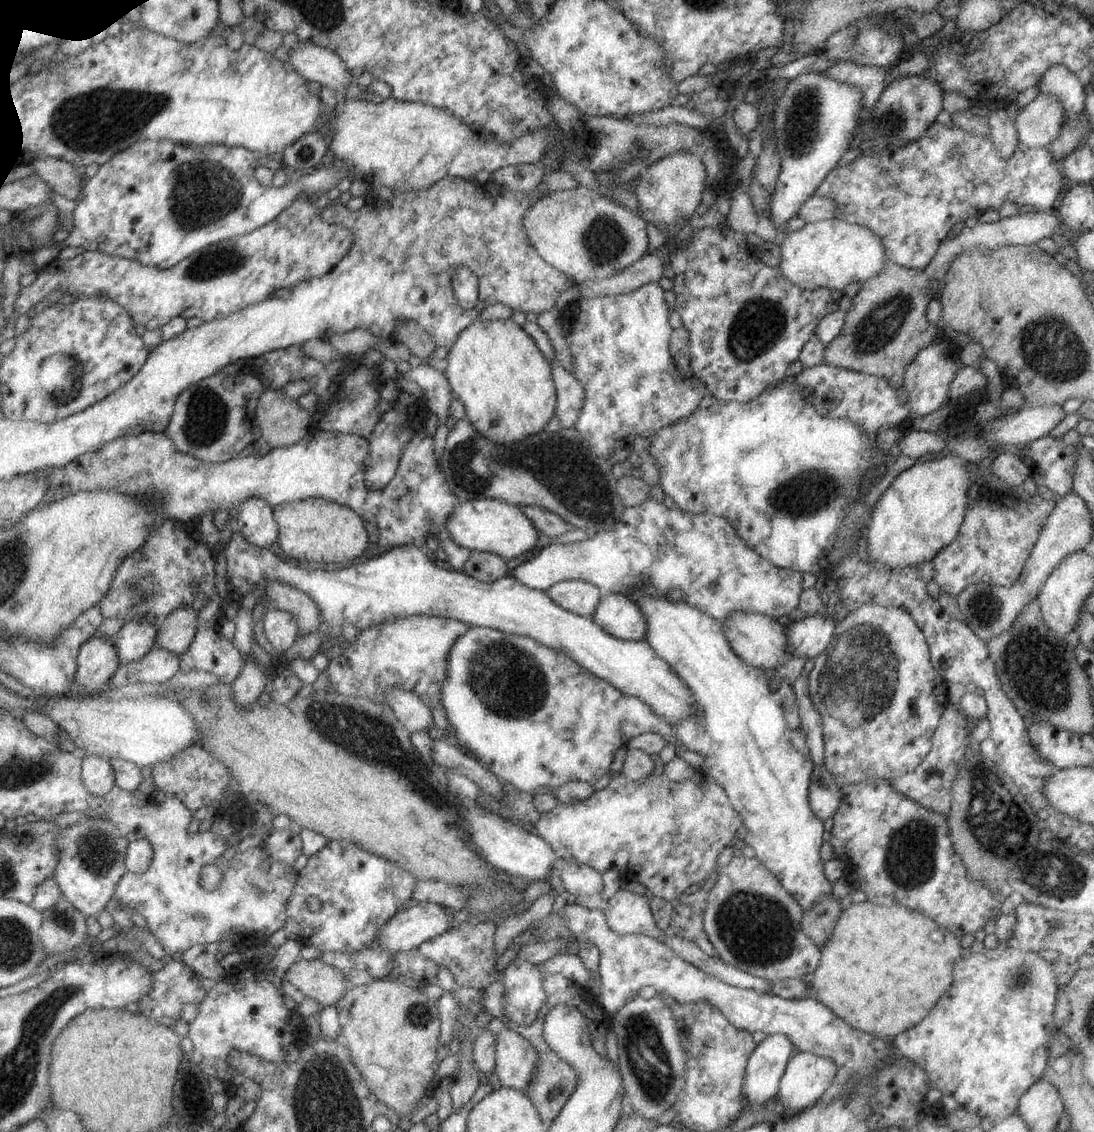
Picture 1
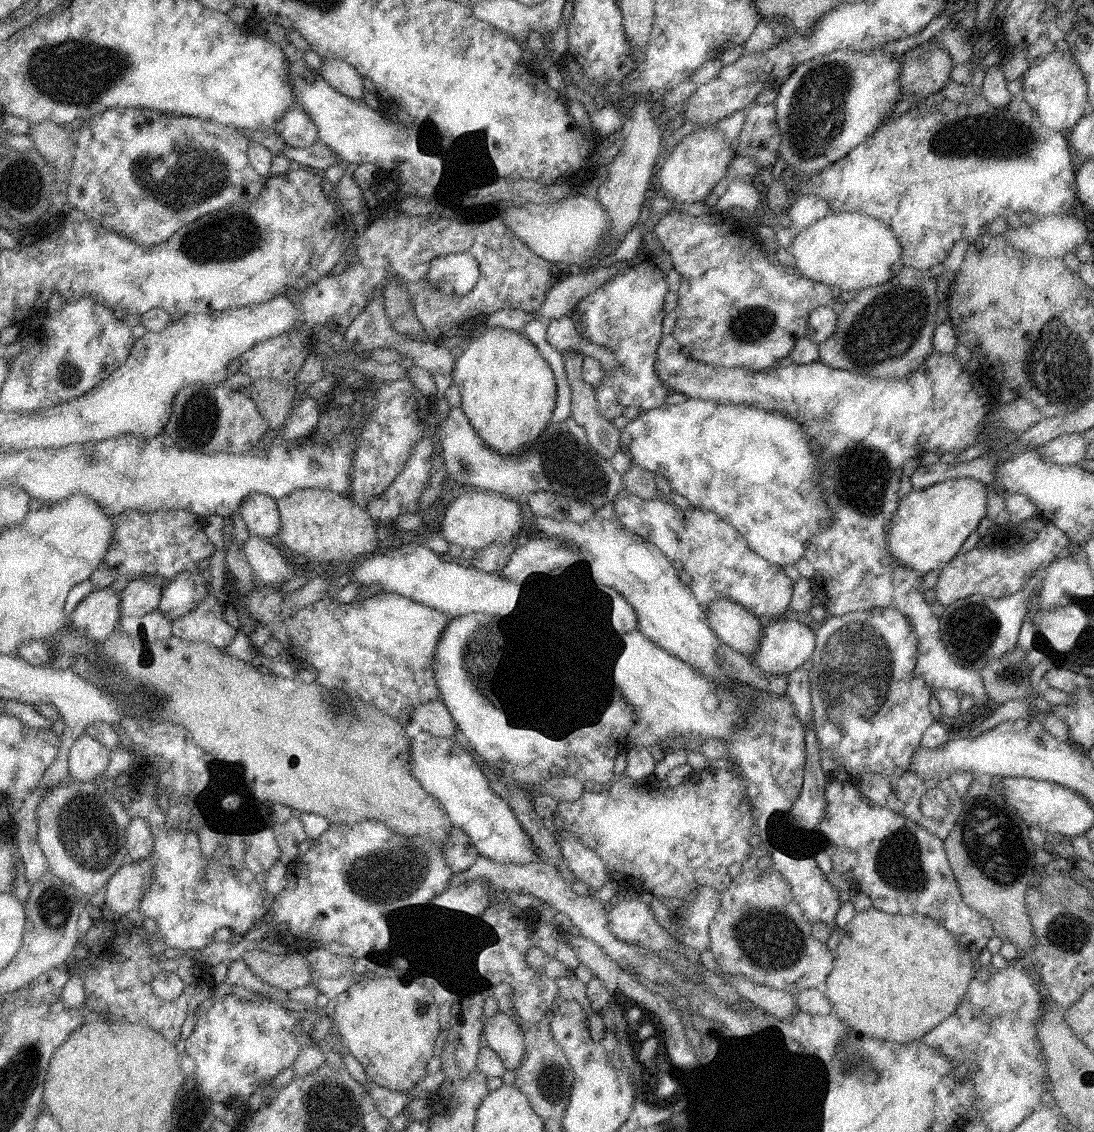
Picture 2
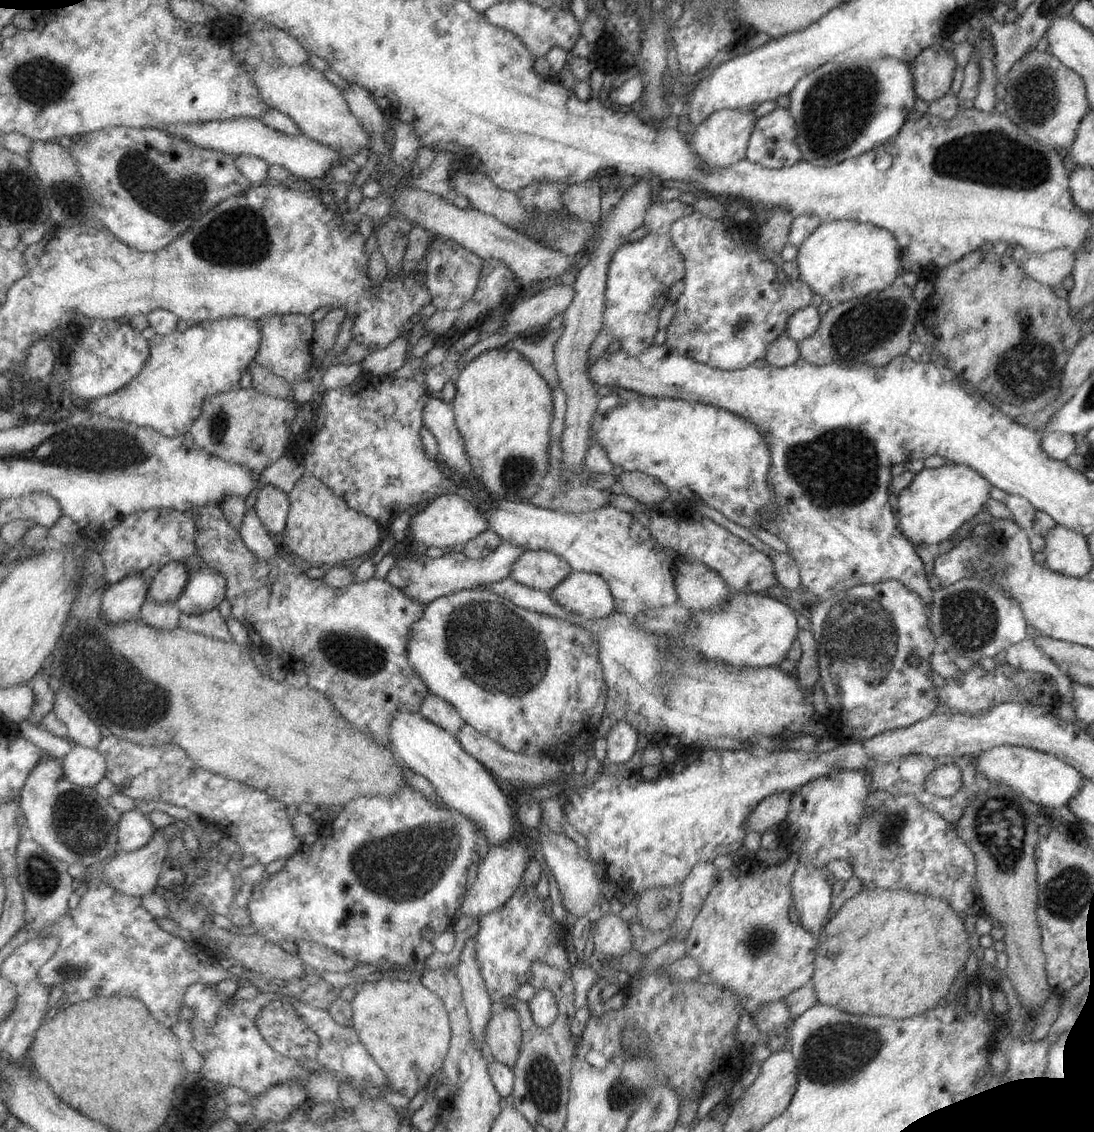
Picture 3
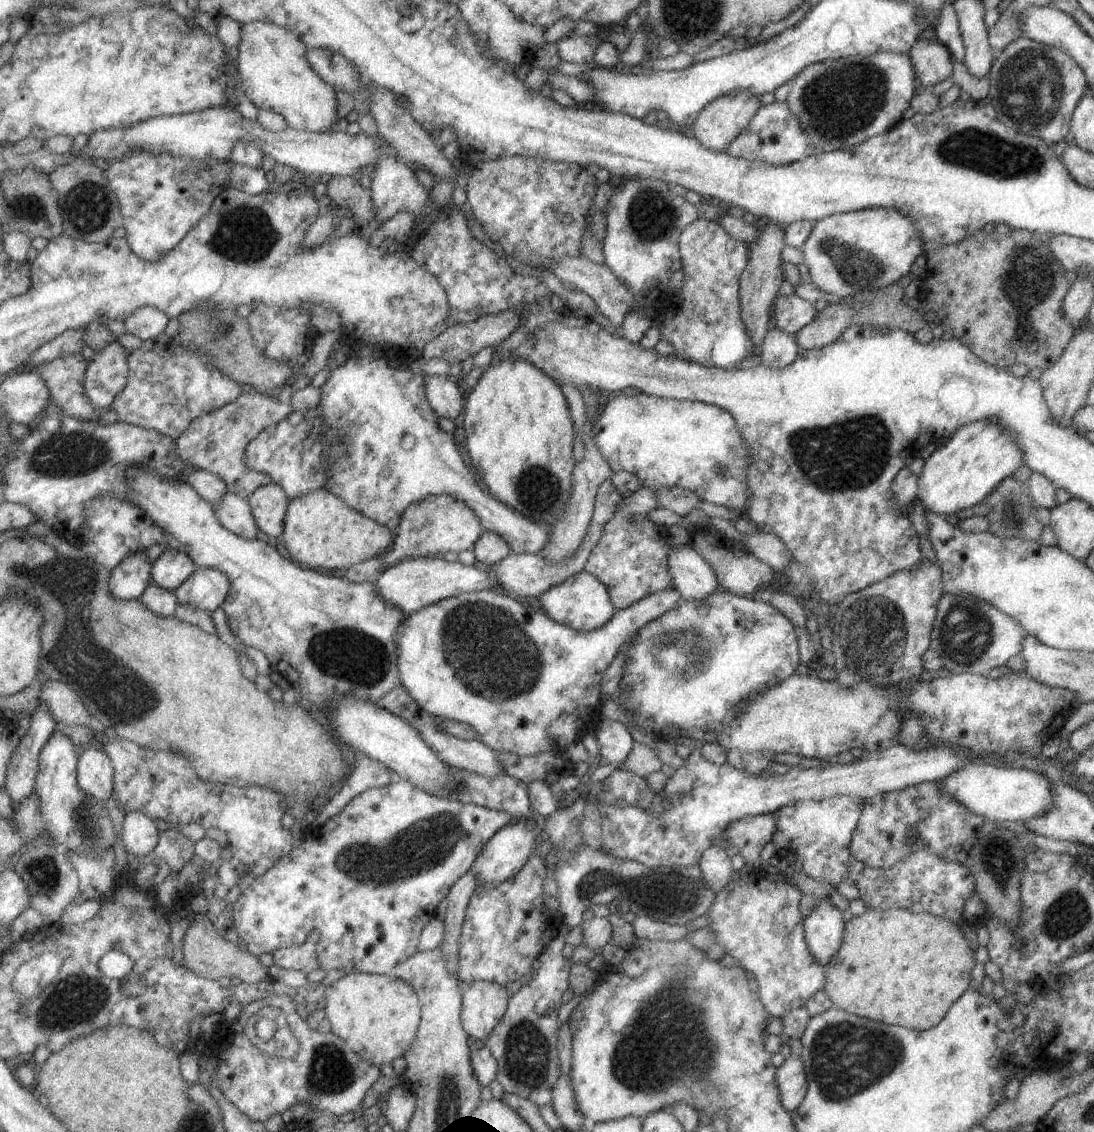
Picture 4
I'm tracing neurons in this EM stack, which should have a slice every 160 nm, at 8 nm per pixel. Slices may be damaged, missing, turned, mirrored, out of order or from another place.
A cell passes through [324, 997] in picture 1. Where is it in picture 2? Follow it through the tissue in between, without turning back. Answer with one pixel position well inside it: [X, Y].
[288, 971]

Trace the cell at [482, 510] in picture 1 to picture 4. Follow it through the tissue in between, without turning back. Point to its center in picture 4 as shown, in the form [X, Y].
[438, 524]

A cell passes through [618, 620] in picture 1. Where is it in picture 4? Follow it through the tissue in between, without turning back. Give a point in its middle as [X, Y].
[582, 603]

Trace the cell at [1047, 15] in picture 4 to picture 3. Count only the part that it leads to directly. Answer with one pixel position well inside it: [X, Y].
[1068, 40]

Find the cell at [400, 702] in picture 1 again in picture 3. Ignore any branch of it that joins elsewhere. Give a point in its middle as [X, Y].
[441, 713]

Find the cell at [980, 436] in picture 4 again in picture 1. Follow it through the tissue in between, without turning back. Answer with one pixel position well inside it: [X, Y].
[922, 511]

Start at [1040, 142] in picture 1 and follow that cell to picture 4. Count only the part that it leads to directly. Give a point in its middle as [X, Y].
[1034, 88]

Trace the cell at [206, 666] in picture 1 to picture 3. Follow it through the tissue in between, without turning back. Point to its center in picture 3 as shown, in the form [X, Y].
[213, 624]

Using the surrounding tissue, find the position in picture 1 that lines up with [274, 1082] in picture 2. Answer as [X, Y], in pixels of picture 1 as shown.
[275, 1079]

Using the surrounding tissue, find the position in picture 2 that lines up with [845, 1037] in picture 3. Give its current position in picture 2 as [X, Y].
[864, 1047]

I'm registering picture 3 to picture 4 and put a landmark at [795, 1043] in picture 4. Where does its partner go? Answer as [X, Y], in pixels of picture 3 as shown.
[785, 1046]

